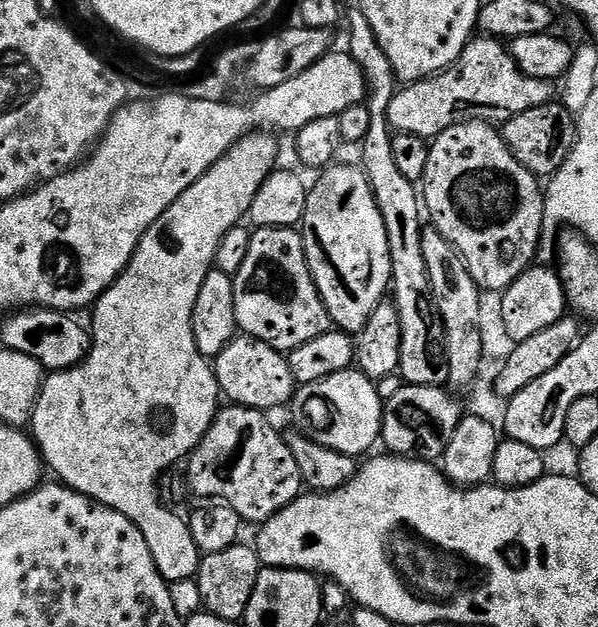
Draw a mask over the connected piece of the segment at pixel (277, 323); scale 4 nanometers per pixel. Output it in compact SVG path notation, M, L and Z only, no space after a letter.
M297 228L256 229L247 256L233 276L233 289L238 329L279 352L288 354L330 327L328 312L308 269L302 233Z

